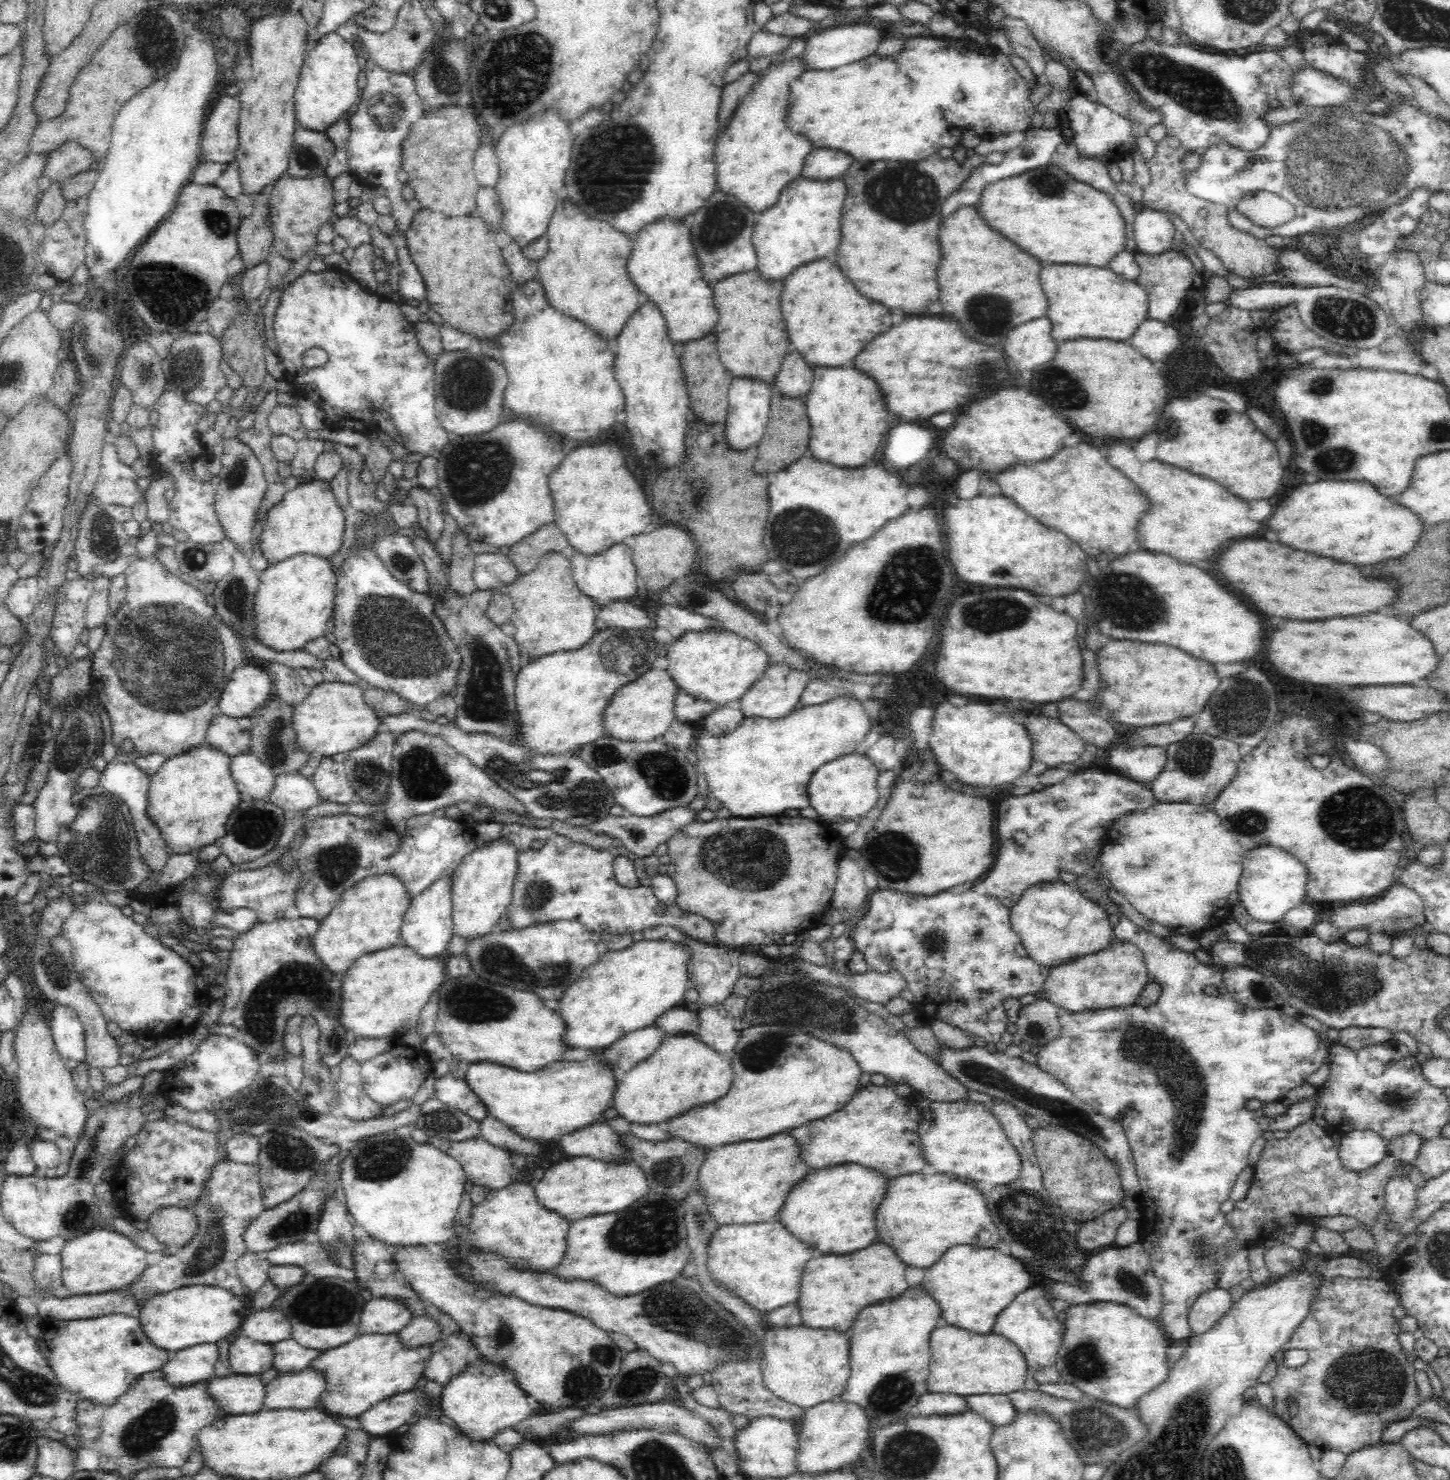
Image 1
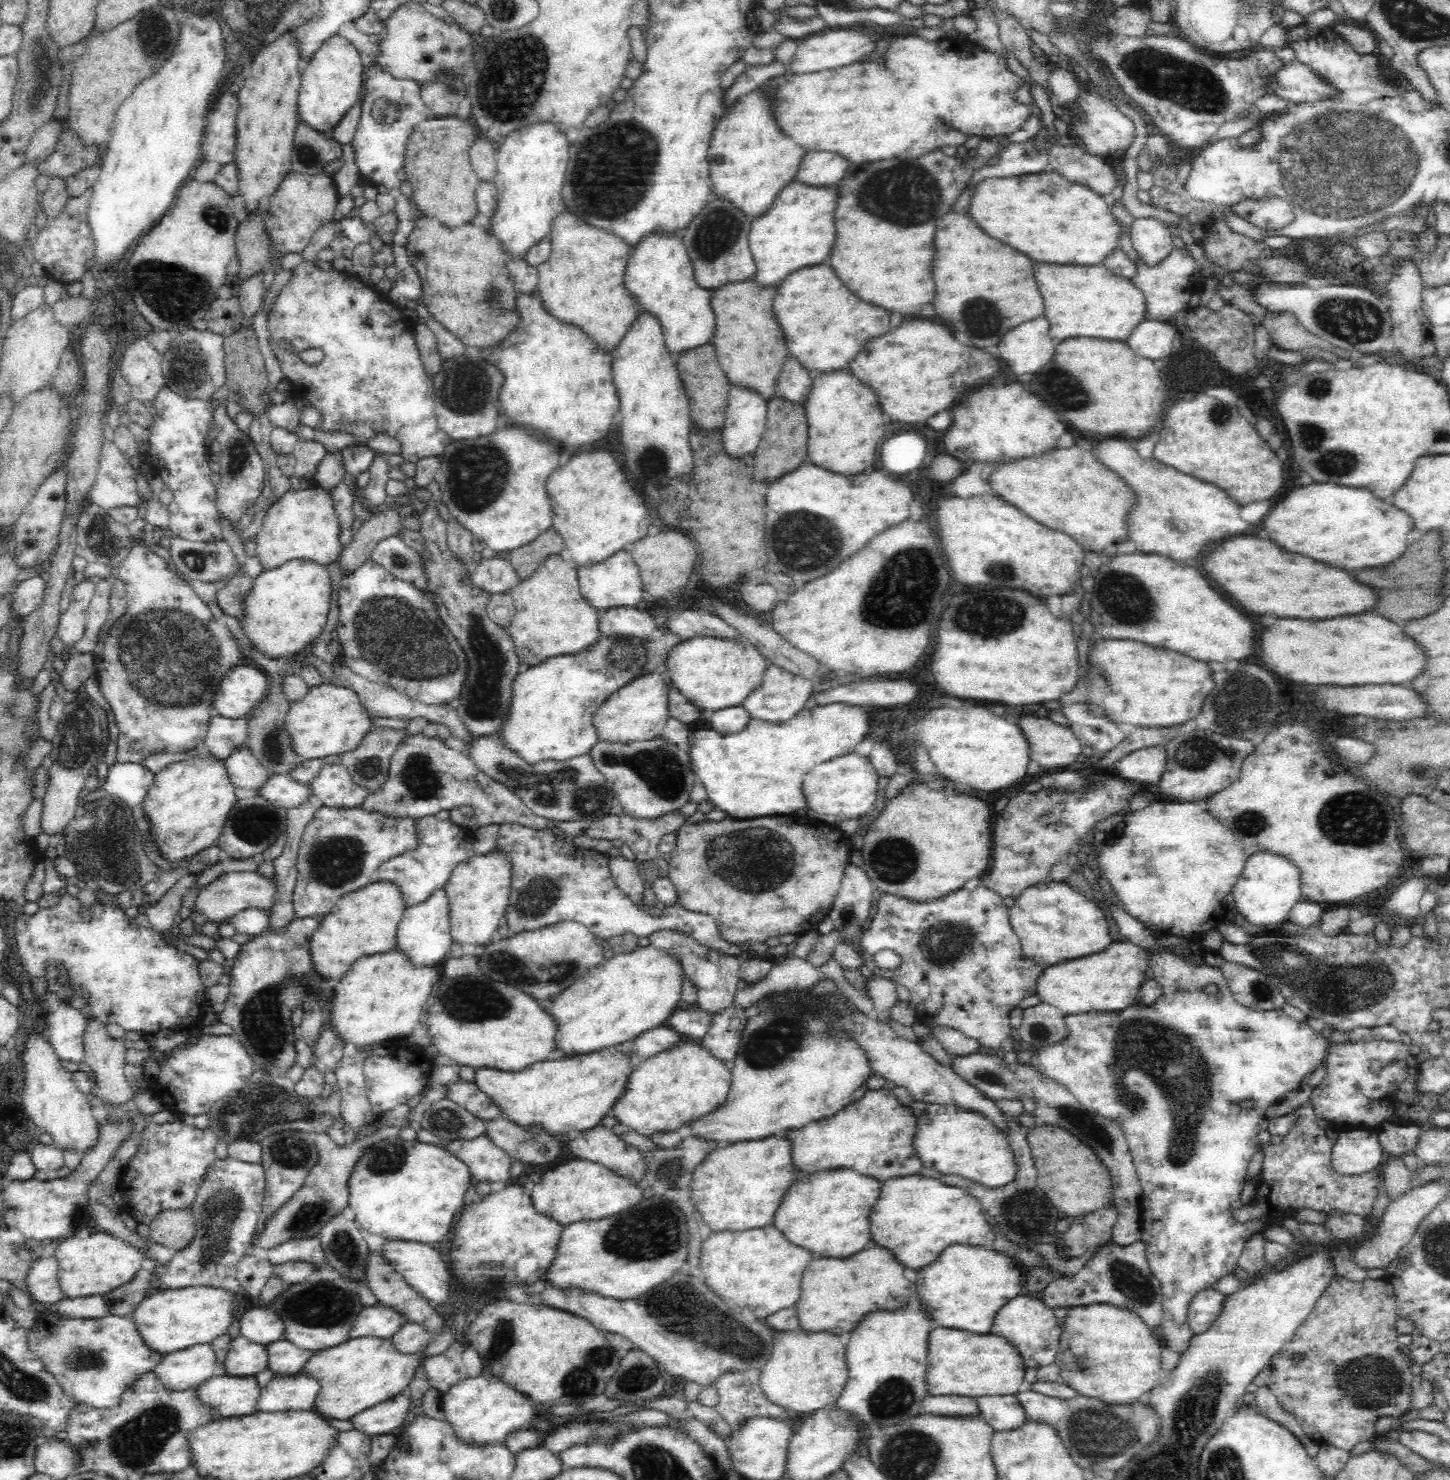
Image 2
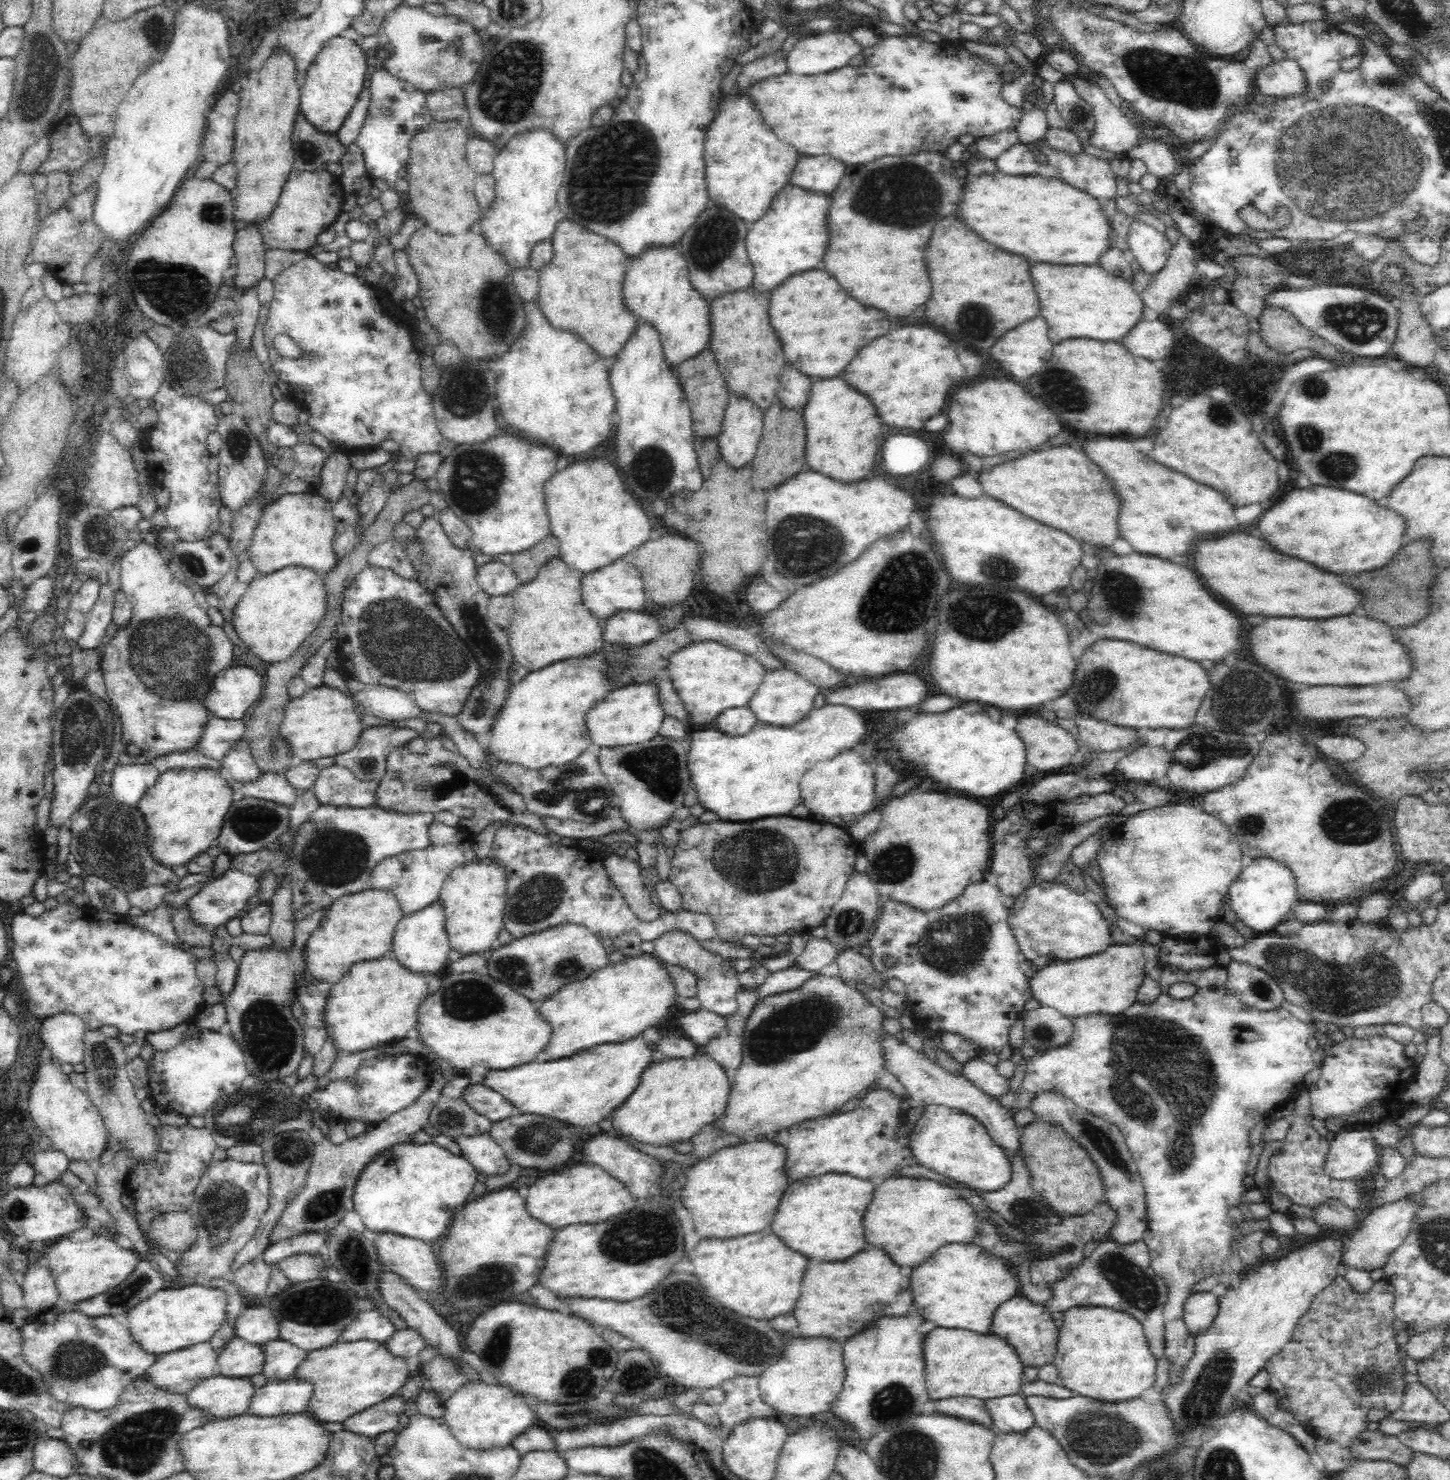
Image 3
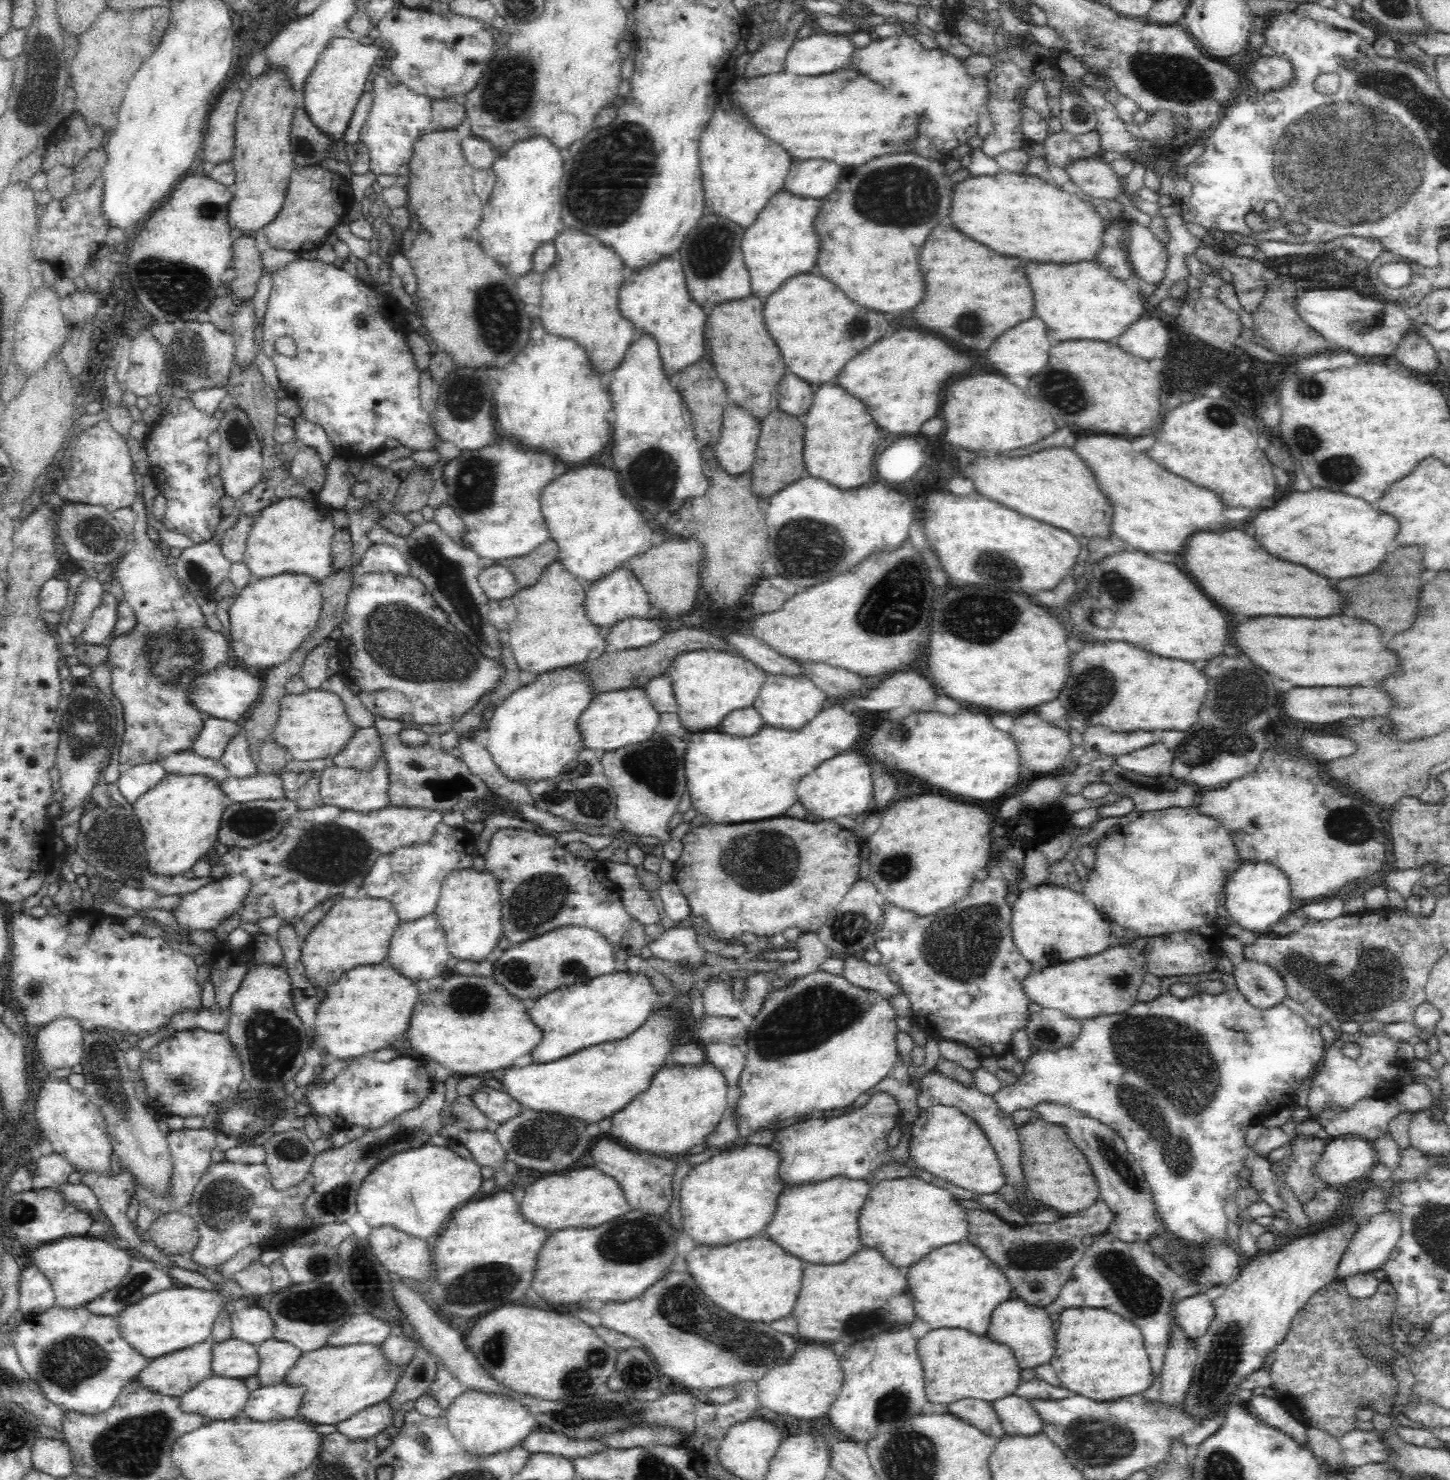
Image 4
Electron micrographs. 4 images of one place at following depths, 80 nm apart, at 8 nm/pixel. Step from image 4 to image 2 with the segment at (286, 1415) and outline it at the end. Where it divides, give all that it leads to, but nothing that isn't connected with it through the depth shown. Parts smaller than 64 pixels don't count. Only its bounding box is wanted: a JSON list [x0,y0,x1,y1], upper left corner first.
[255,1372,318,1412]

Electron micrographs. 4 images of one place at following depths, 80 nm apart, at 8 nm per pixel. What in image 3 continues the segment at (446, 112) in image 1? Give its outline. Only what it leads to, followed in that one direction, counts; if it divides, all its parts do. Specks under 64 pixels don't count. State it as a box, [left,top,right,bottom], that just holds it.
[404,121,480,236]

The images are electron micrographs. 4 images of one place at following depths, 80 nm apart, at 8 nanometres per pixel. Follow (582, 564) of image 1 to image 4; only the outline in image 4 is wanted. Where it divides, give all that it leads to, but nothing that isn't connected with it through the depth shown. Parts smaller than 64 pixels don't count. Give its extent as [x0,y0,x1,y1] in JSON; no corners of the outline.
[584,566,655,634]

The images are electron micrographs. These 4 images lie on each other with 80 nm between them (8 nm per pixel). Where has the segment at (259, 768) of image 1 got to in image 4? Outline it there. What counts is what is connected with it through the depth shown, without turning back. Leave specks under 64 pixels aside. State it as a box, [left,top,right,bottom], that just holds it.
[220,729,257,778]

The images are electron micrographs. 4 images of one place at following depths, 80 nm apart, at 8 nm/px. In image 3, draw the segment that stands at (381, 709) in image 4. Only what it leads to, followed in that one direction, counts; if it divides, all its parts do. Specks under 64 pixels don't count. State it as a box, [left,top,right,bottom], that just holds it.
[345,678,422,721]

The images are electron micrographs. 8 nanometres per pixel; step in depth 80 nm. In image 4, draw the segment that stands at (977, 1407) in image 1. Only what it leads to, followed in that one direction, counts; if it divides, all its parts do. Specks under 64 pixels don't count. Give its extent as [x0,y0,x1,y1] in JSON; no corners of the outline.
[991,1395,1046,1436]

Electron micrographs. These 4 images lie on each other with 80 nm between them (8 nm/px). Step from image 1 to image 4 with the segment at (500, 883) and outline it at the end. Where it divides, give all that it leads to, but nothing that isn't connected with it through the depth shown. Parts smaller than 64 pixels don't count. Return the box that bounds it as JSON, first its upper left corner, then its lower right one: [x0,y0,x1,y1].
[434,870,503,964]

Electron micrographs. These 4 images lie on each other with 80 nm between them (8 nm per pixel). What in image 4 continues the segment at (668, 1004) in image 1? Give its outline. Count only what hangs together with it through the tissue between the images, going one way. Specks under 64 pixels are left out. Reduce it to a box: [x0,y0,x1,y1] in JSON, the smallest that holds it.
[525,968,658,1064]

